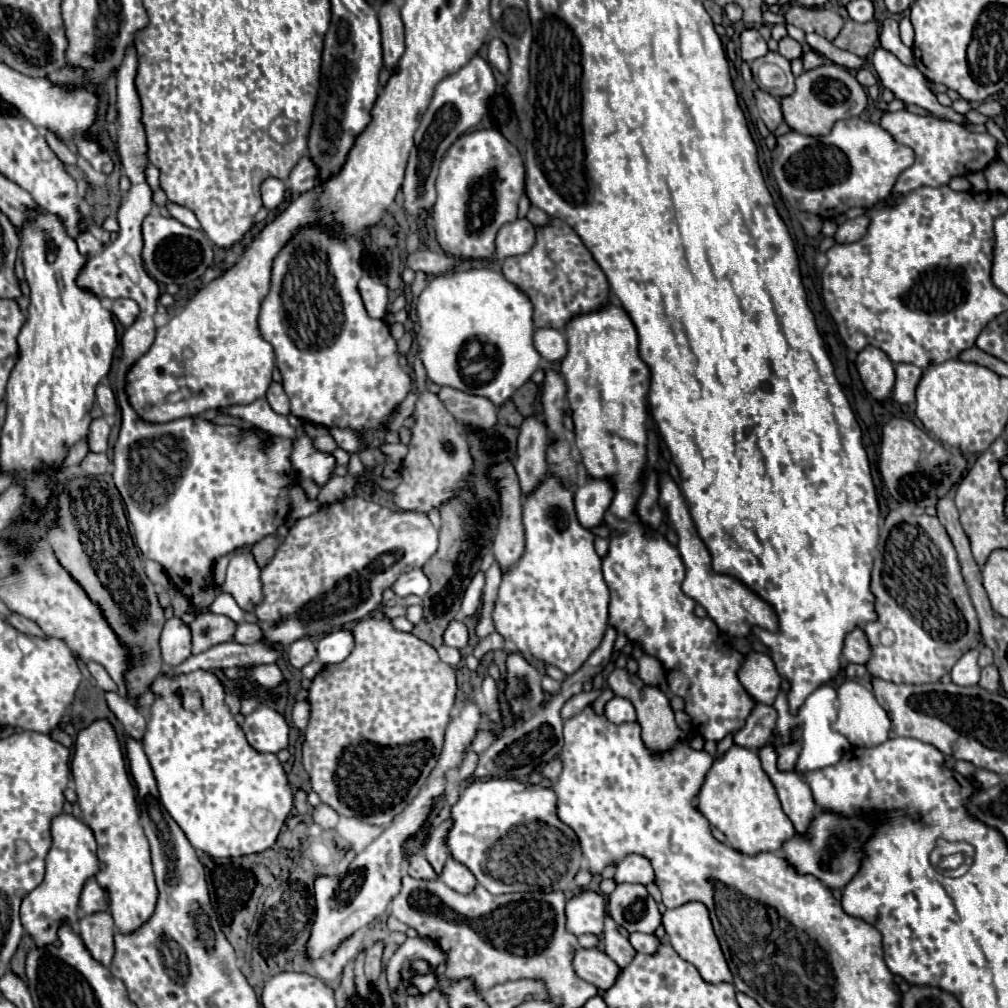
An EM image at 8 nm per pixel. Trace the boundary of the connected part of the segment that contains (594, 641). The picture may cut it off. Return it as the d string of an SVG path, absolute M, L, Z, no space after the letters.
M547 471L547 475L541 479L541 483L527 495L523 495L523 525L525 525L525 553L523 557L511 565L505 575L503 575L503 581L501 581L501 587L499 587L499 597L495 601L495 607L493 607L493 623L495 623L495 631L503 635L505 641L513 643L521 653L531 653L535 659L541 659L543 663L549 663L549 665L555 665L557 669L561 669L565 675L573 675L575 671L579 671L579 667L589 659L589 655L599 647L603 635L605 635L605 629L607 629L607 623L609 623L609 587L603 579L603 571L601 571L601 557L595 553L595 547L593 547L593 541L595 541L595 533L581 527L581 523L577 521L577 515L575 515L575 501L573 501L573 489L563 485L563 481L553 475L551 471Z

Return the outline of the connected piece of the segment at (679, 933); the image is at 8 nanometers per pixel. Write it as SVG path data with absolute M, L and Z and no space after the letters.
M691 901L691 905L681 905L681 907L675 907L675 909L667 909L663 913L663 927L665 927L669 943L679 953L679 957L693 963L705 981L709 981L709 983L733 981L733 975L727 969L727 961L725 961L725 955L721 951L721 945L715 937L709 911L703 903Z

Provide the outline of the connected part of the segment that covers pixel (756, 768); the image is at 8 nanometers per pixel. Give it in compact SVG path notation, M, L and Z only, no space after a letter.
M733 745L721 757L715 757L697 793L697 809L713 827L725 833L731 847L747 855L777 851L783 839L791 839L791 835L795 835L795 827L783 813L775 787L761 769L759 757L753 749L739 745Z

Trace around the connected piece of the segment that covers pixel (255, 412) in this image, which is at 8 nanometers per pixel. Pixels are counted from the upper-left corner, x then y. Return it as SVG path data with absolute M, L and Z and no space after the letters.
M257 399L249 405L231 405L231 407L223 407L217 411L223 415L239 417L263 431L271 431L271 435L275 435L275 437L291 439L291 435L295 435L295 431L291 431L291 425L287 423L287 417L275 413L271 409L271 405L267 403L267 399Z

